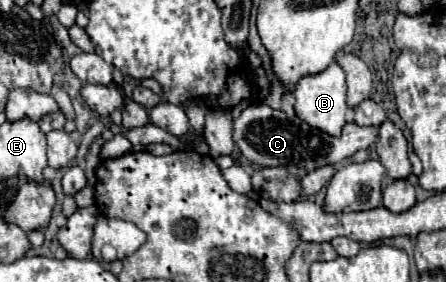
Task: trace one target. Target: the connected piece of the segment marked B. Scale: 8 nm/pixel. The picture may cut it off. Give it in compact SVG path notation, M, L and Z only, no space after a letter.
M334 62L330 64L324 72L316 74L316 76L308 76L302 78L296 86L294 92L296 104L294 110L298 114L298 118L302 118L302 122L314 126L316 130L322 130L330 136L338 136L346 124L346 80L344 80L344 72L342 68Z

